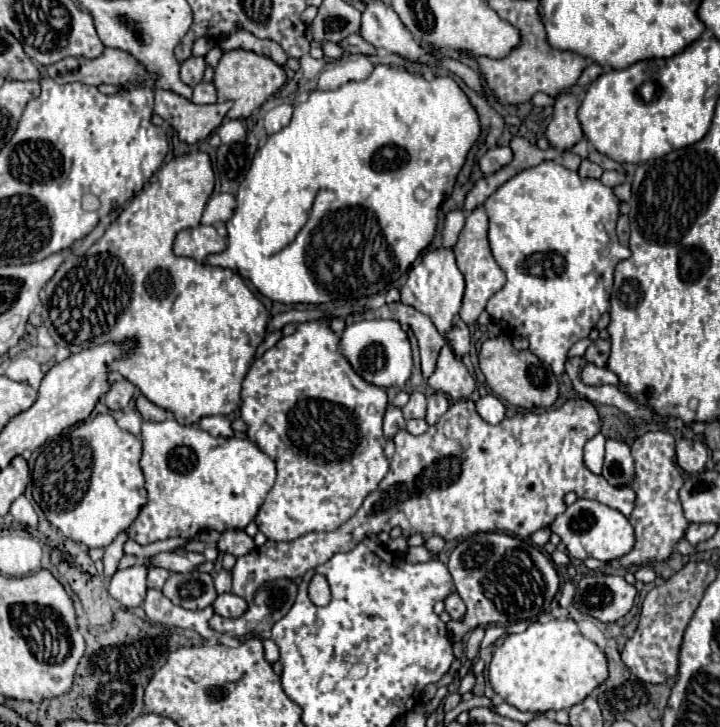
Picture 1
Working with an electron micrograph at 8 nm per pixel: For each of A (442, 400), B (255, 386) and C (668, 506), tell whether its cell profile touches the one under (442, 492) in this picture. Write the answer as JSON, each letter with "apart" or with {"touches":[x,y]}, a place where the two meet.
{"A":{"touches":[443,416]},"B":{"touches":[344,521]},"C":{"touches":[634,498]}}

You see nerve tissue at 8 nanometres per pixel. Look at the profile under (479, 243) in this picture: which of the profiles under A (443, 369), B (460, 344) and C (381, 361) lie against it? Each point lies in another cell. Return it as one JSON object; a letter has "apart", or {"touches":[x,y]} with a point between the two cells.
{"A":"apart","B":{"touches":[464,322]},"C":"apart"}

